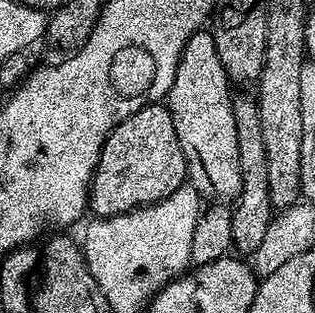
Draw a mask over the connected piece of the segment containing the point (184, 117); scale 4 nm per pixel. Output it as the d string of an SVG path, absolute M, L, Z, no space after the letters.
M209 32L193 35L181 52L181 60L177 64L177 72L173 76L173 84L167 93L165 105L173 116L177 140L181 140L181 152L187 165L189 185L203 200L234 200L239 196L241 168L237 164L237 124L231 107L233 101L231 90L233 91L233 86L221 64L221 56L217 56L214 36Z

